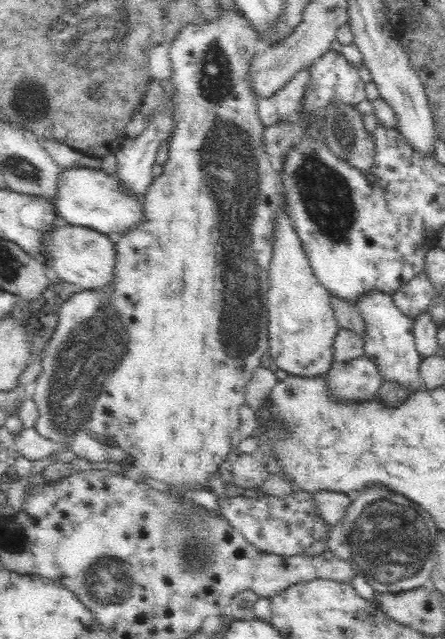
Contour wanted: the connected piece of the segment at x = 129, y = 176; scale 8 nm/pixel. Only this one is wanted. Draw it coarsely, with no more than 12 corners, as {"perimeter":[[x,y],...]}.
{"perimeter":[[171,99],[139,138],[115,151],[117,186],[141,201],[157,146],[170,135]]}

